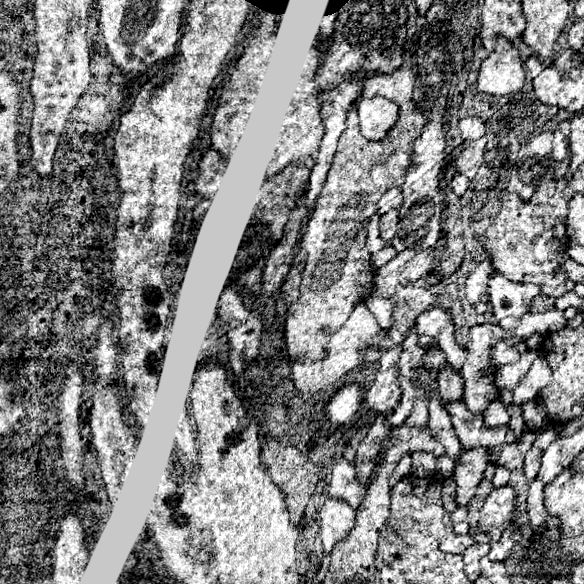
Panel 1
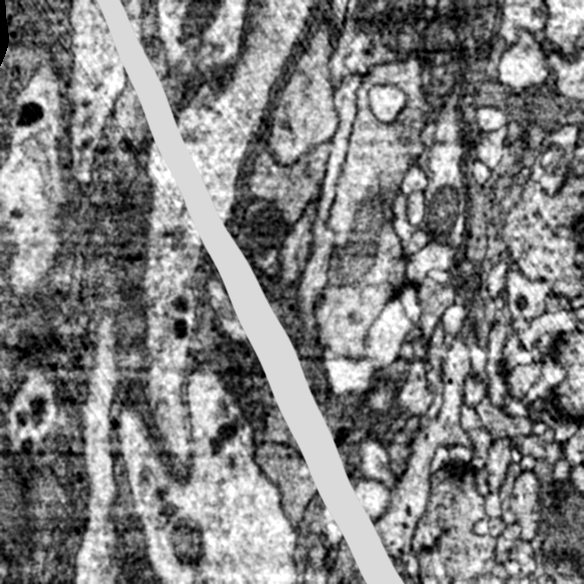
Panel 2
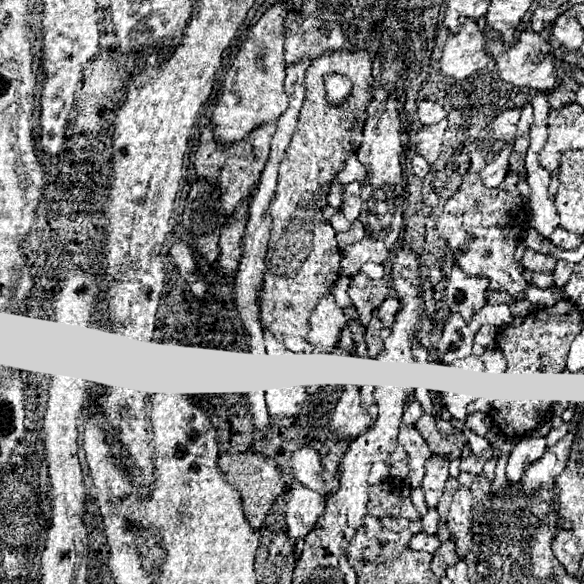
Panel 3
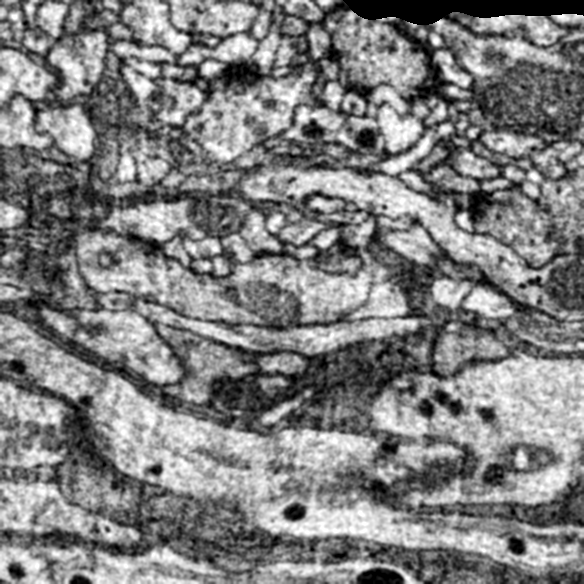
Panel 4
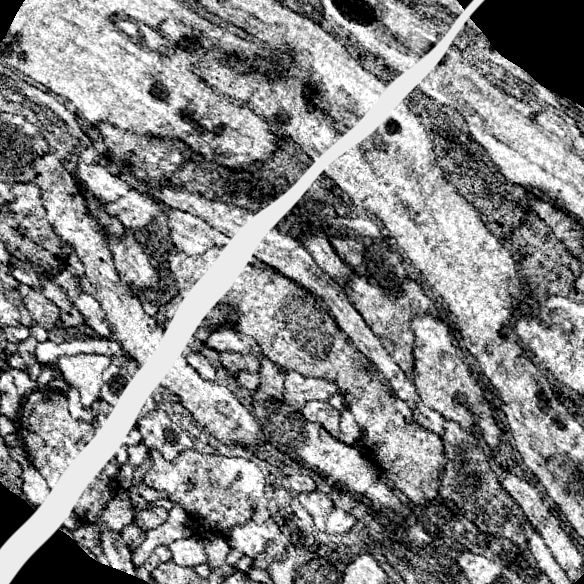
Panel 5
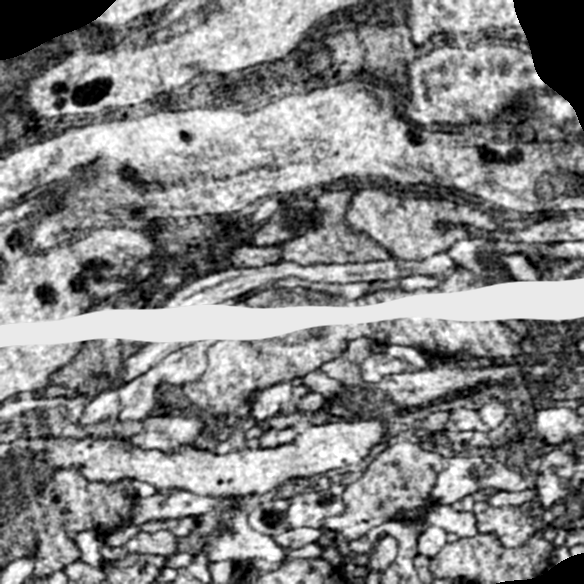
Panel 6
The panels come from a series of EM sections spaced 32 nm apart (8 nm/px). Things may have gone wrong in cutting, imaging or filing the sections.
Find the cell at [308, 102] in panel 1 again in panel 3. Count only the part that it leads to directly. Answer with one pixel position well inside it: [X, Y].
[255, 92]

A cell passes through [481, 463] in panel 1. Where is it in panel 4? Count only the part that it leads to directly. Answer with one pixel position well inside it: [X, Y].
[465, 161]

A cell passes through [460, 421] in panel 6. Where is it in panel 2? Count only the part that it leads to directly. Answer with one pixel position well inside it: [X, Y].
[489, 145]

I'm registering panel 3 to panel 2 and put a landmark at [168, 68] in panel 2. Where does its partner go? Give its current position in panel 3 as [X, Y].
[119, 41]

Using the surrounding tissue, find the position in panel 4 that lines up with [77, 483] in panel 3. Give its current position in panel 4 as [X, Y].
[449, 521]

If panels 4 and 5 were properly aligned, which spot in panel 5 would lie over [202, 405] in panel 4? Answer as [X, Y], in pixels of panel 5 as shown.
[416, 285]

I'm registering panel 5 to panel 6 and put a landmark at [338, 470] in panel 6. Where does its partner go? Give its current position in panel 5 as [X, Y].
[203, 432]

